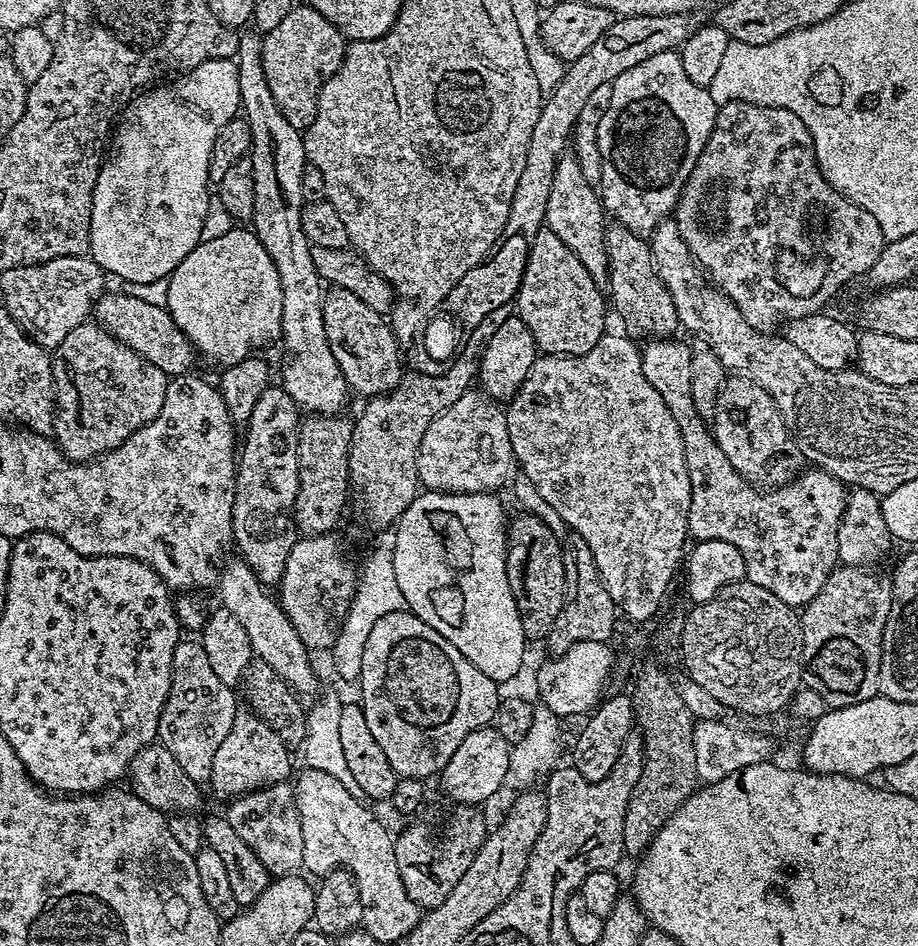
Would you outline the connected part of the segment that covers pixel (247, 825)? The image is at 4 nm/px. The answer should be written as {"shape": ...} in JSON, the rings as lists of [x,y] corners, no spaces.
{"shape":[[[291,783],[271,784],[245,796],[237,796],[227,805],[226,818],[234,826],[238,838],[258,854],[258,862],[266,866],[269,877],[291,876],[303,865],[302,822],[296,794]]]}

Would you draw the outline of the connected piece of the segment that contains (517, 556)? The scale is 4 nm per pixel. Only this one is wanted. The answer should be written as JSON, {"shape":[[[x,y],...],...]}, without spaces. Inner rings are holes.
{"shape":[[[519,514],[512,516],[508,525],[508,577],[510,578],[510,590],[516,599],[516,605],[522,618],[522,630],[529,641],[543,641],[554,626],[558,614],[562,614],[564,595],[566,594],[566,570],[562,562],[561,537],[556,536],[546,522],[539,520],[537,516]]]}

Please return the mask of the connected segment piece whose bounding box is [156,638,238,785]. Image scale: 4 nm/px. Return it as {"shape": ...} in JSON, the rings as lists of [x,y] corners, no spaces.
{"shape":[[[184,638],[174,650],[174,666],[172,667],[172,681],[170,682],[170,694],[166,698],[166,706],[160,715],[158,730],[156,731],[159,743],[174,754],[178,766],[194,778],[194,782],[203,785],[210,778],[210,770],[214,770],[214,754],[218,754],[218,746],[222,746],[226,734],[230,734],[230,726],[234,726],[234,718],[238,711],[233,685],[224,684],[218,674],[214,674],[210,662],[206,658],[206,650],[200,644],[199,639]]]}

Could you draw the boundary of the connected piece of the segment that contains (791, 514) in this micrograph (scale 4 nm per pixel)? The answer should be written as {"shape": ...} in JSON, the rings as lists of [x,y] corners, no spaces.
{"shape":[[[652,338],[645,344],[648,345],[643,345],[640,354],[642,358],[642,374],[646,374],[646,382],[650,382],[650,386],[654,386],[654,390],[658,390],[658,394],[662,394],[662,402],[666,402],[666,410],[670,410],[670,414],[674,414],[674,422],[678,422],[678,430],[682,430],[682,446],[686,454],[686,470],[690,474],[690,486],[692,487],[692,493],[690,494],[690,514],[688,515],[689,537],[693,541],[721,540],[722,542],[730,542],[730,546],[735,546],[738,549],[738,554],[742,554],[742,562],[746,562],[744,575],[750,582],[754,582],[754,586],[762,586],[762,590],[770,590],[770,594],[775,594],[777,598],[782,598],[782,602],[786,602],[791,608],[797,610],[803,609],[805,604],[812,601],[814,594],[818,594],[818,590],[822,590],[822,585],[826,583],[826,578],[830,578],[830,574],[838,566],[840,559],[840,555],[838,554],[838,522],[844,513],[846,485],[838,478],[831,476],[830,473],[823,472],[822,469],[815,466],[801,471],[796,479],[790,481],[788,484],[783,484],[781,488],[771,490],[761,490],[755,484],[744,480],[742,474],[738,474],[738,470],[734,470],[734,466],[730,466],[730,458],[726,458],[726,454],[722,454],[722,446],[718,446],[716,437],[712,435],[711,427],[706,423],[705,417],[698,414],[698,410],[694,406],[694,398],[690,390],[691,347],[687,343],[683,344],[680,338]]]}

